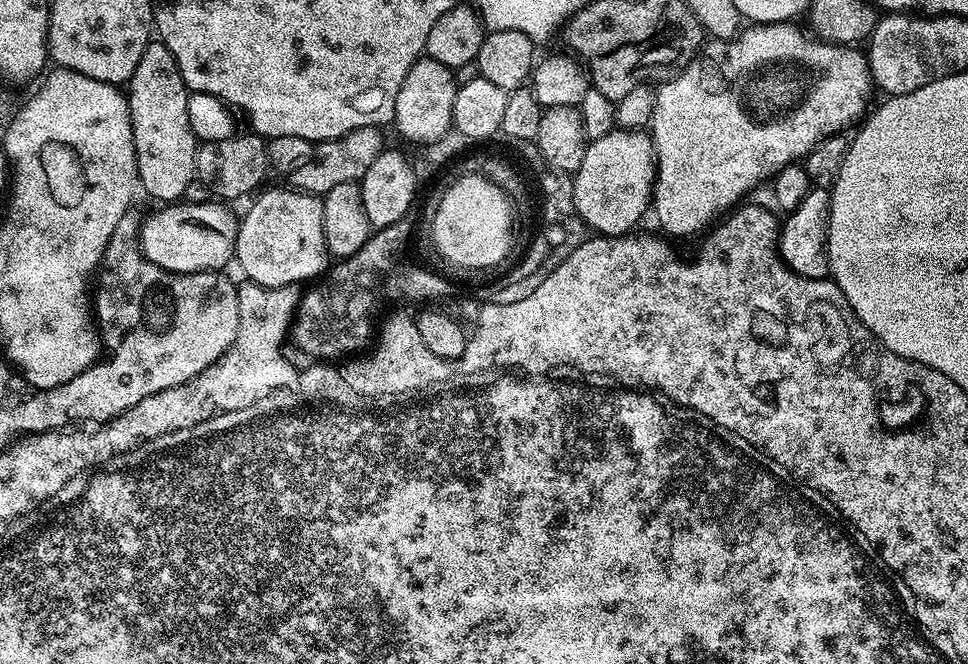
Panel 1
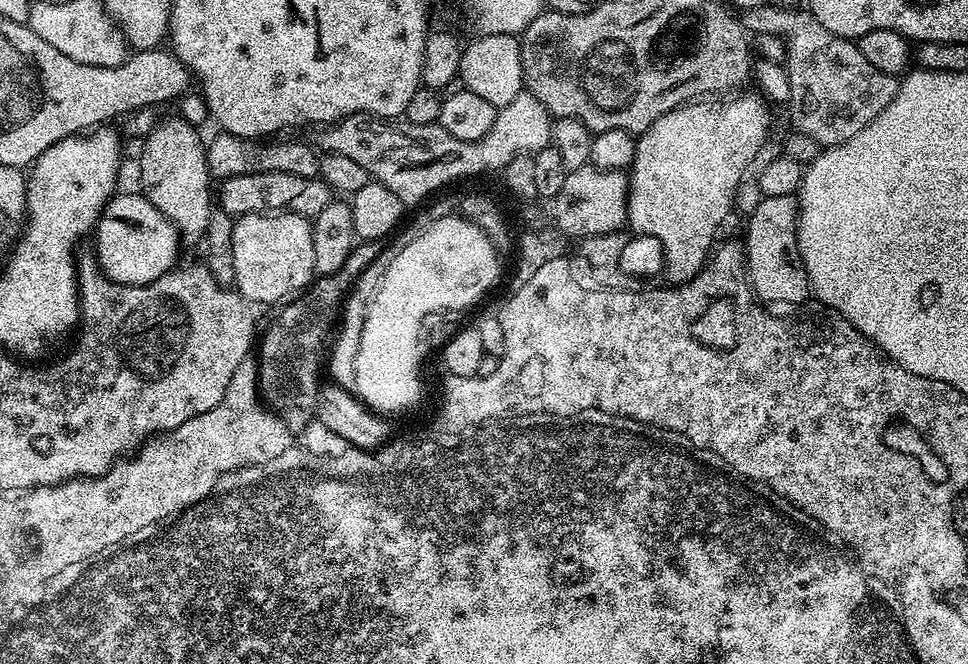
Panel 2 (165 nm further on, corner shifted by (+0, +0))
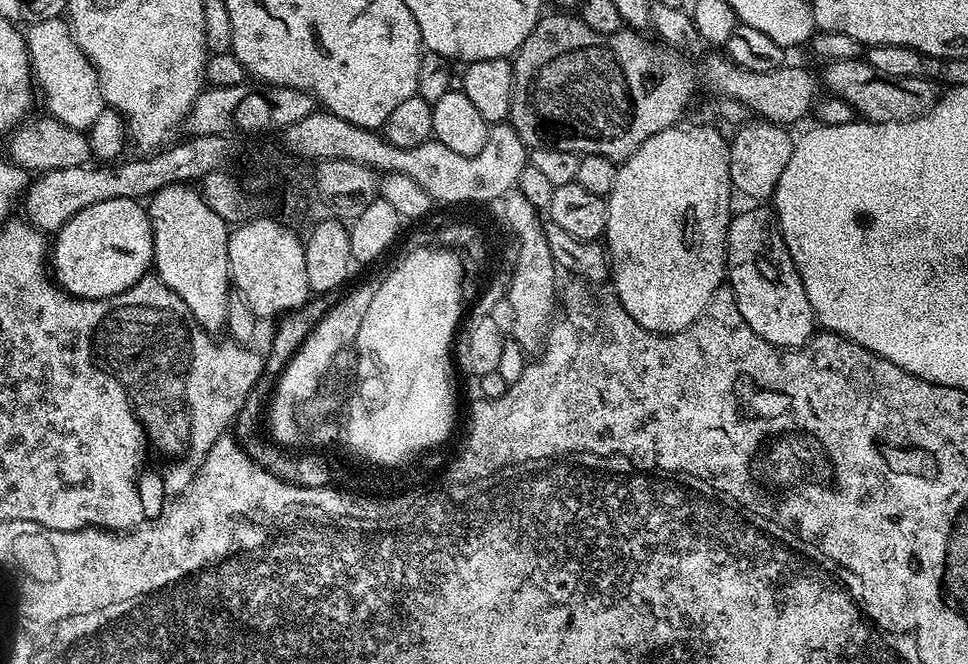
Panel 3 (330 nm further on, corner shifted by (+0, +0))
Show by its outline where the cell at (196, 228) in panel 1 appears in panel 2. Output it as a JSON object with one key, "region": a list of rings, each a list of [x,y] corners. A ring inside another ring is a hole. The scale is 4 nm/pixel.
{"region":[[[128,192],[125,196],[120,195],[113,195],[108,205],[105,206],[104,213],[96,222],[94,255],[101,270],[114,282],[119,284],[149,284],[177,267],[176,255],[179,254],[180,248],[182,249],[182,237],[176,231],[175,226],[142,194],[136,193],[135,196],[134,193]]]}

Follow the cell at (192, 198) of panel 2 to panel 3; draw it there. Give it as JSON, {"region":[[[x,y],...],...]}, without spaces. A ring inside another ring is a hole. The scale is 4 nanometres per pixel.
{"region":[[[171,184],[158,190],[147,201],[148,221],[152,223],[155,275],[190,310],[209,334],[223,333],[228,322],[228,233],[230,224],[207,205],[195,187]]]}

